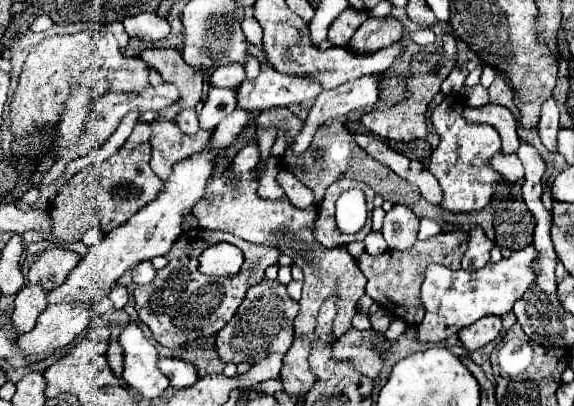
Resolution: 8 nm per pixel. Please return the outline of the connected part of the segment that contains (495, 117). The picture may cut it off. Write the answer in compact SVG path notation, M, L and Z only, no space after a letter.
M482 105L478 109L466 107L464 117L468 123L488 123L492 125L500 139L502 139L502 151L504 153L516 153L518 149L518 135L516 135L516 119L510 113L510 109L502 105Z

